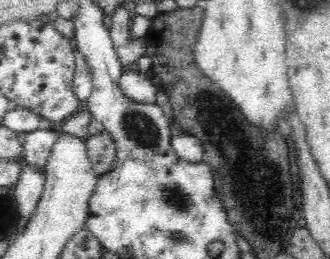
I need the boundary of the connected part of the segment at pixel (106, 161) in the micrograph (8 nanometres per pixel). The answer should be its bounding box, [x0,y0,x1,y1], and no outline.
[85,129,116,178]

